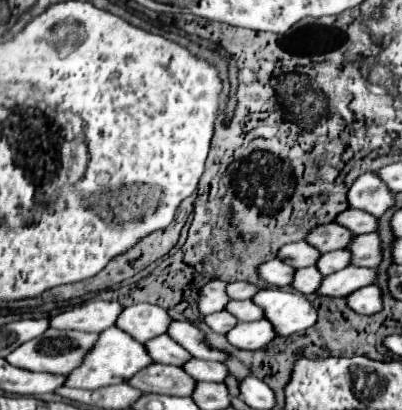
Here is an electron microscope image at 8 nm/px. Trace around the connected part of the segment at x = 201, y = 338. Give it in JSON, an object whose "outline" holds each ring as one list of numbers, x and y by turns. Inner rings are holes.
{"outline":[[173,321,171,331,167,331,167,335,171,335,171,339,175,339,179,345,183,345,197,359,219,361,219,363,225,363,227,359,231,359,231,355,227,351,219,351,219,349,211,347,207,343,205,333,199,327,195,327,193,323]]}

